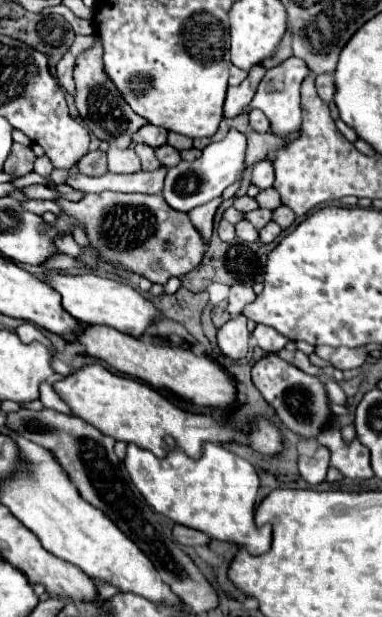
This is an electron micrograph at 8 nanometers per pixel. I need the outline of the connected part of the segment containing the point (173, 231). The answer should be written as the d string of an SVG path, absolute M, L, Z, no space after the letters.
M100 192L88 194L80 202L68 202L64 198L56 204L74 216L78 222L86 224L86 236L92 246L84 248L82 262L94 264L94 256L122 264L128 270L146 276L150 282L166 284L172 276L184 276L196 268L206 252L206 242L202 234L192 226L188 214L172 210L164 198L148 194L122 194L122 192Z

